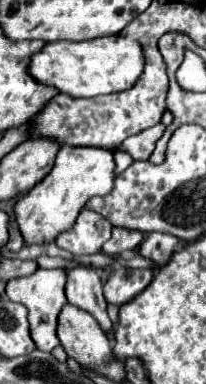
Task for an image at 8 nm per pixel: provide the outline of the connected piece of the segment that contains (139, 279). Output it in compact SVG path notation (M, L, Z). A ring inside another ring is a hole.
M115 268L109 280L105 282L105 298L111 304L125 304L133 300L145 286L153 280L153 270L131 270L131 268Z

